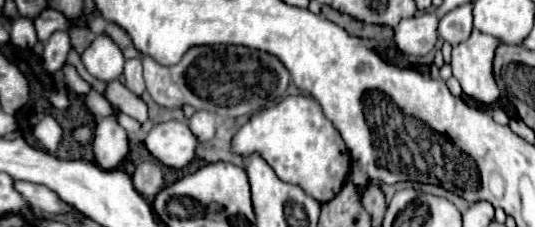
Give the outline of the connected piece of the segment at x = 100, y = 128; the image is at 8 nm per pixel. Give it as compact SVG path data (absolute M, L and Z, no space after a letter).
M105 116L97 120L93 150L95 150L97 164L103 166L105 170L117 168L119 162L127 156L127 150L129 150L127 132L119 126L117 118Z

